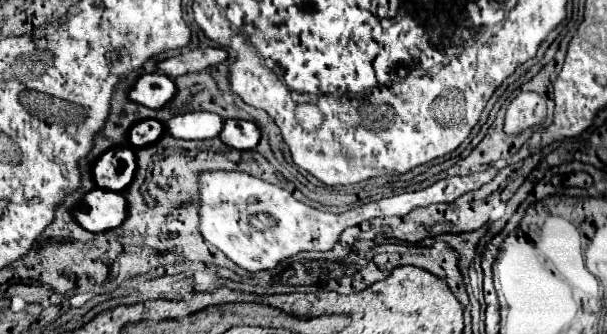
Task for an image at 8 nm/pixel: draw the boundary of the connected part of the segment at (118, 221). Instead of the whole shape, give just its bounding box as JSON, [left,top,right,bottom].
[73,188,127,232]

